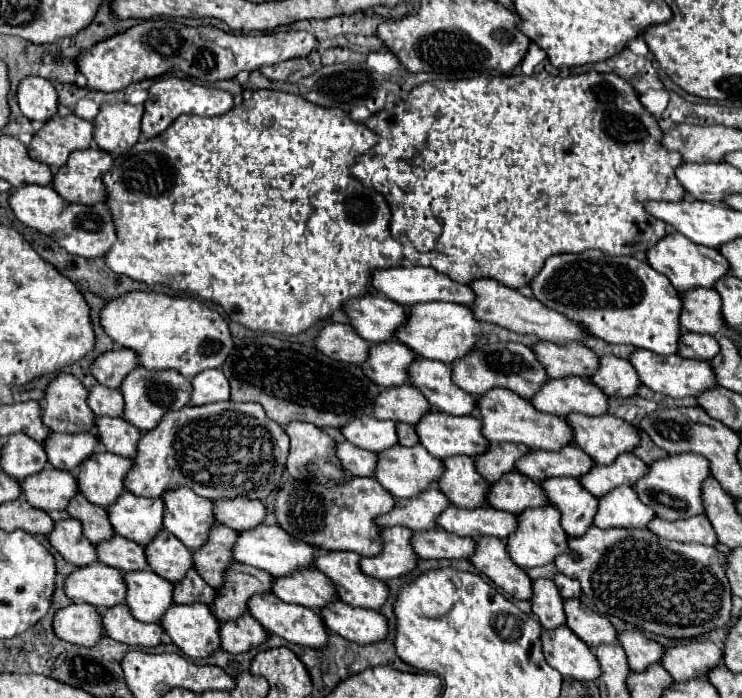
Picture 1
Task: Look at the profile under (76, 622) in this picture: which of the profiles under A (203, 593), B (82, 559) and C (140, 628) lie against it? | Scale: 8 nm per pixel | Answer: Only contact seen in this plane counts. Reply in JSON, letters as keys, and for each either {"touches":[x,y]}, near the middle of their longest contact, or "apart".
{"A":"apart","B":"apart","C":{"touches":[101,623]}}

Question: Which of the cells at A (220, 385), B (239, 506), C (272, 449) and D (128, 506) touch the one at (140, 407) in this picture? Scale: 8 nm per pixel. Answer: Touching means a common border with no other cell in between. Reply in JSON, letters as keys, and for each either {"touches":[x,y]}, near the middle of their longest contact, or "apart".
{"A":{"touches":[191,391]},"B":"apart","C":{"touches":[162,418]},"D":"apart"}

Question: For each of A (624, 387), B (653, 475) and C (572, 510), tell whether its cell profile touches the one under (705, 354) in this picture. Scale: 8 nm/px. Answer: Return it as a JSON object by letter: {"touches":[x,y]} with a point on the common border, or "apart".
{"A":"apart","B":"apart","C":"apart"}

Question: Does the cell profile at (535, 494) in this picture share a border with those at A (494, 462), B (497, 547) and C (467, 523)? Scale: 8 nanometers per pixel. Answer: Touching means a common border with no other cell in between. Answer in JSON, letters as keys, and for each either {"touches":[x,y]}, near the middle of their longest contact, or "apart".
{"A":{"touches":[502,476]},"B":"apart","C":{"touches":[501,510]}}

